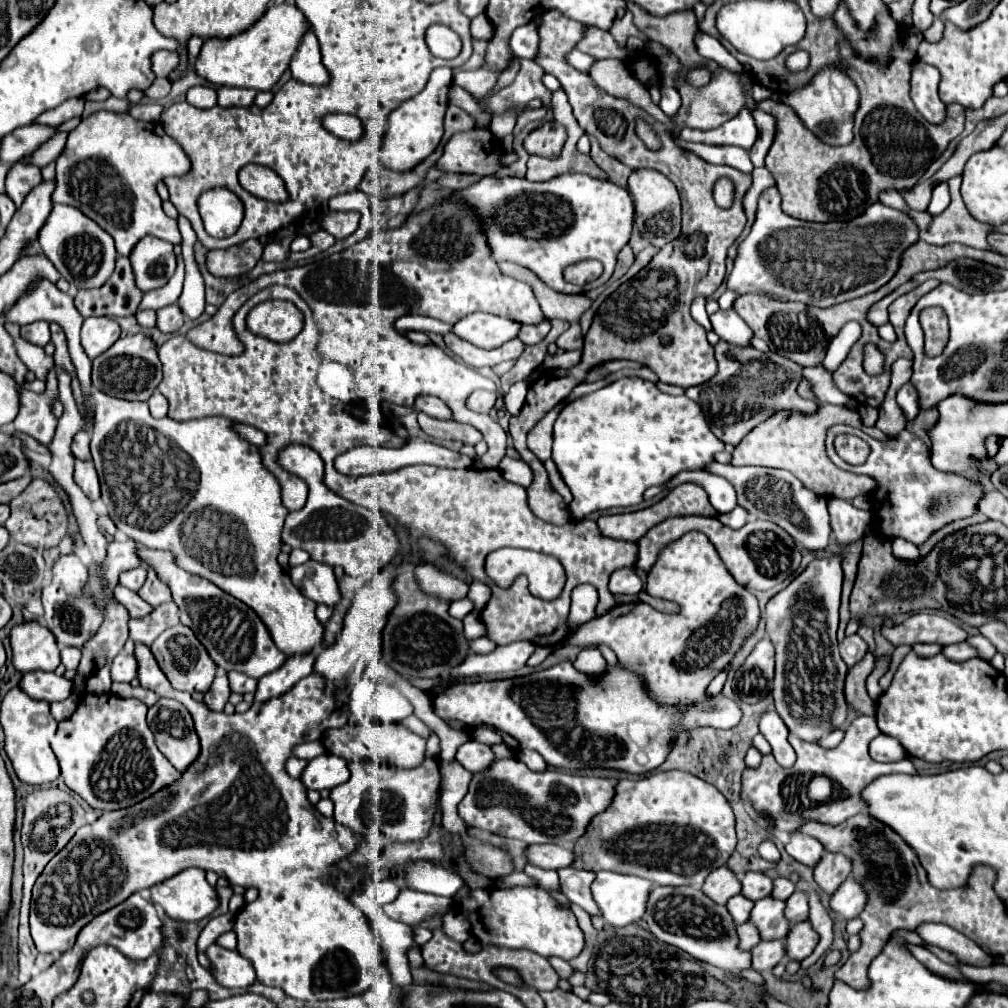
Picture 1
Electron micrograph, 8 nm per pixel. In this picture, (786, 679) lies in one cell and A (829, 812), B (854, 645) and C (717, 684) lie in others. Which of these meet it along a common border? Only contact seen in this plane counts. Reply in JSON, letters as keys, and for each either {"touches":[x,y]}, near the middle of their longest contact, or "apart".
{"A":{"touches":[803,739]},"B":{"touches":[841,657]},"C":"apart"}

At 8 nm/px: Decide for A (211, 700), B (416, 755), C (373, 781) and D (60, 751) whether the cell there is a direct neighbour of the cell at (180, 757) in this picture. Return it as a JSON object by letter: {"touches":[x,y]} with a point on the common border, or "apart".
{"A":"apart","B":{"touches":[193,726]},"C":"apart","D":{"touches":[156,744]}}

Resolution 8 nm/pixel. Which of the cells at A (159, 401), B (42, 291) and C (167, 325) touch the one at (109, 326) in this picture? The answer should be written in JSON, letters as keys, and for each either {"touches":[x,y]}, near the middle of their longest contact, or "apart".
{"A":"apart","B":{"touches":[80,342]},"C":"apart"}

